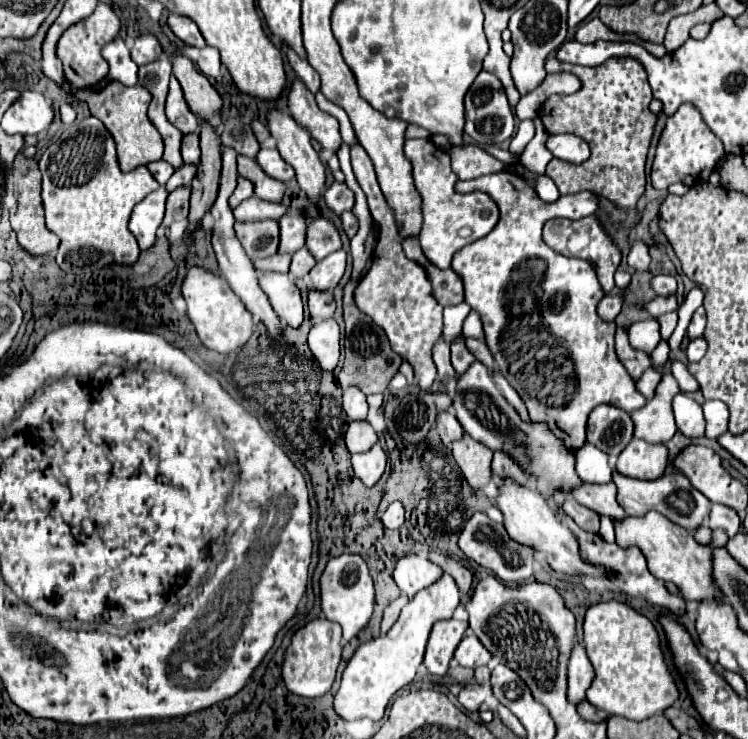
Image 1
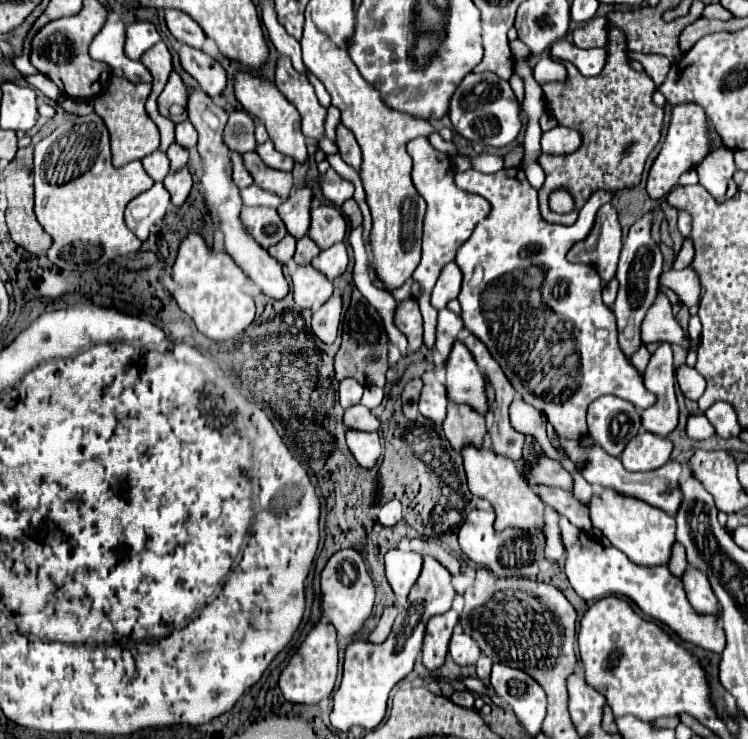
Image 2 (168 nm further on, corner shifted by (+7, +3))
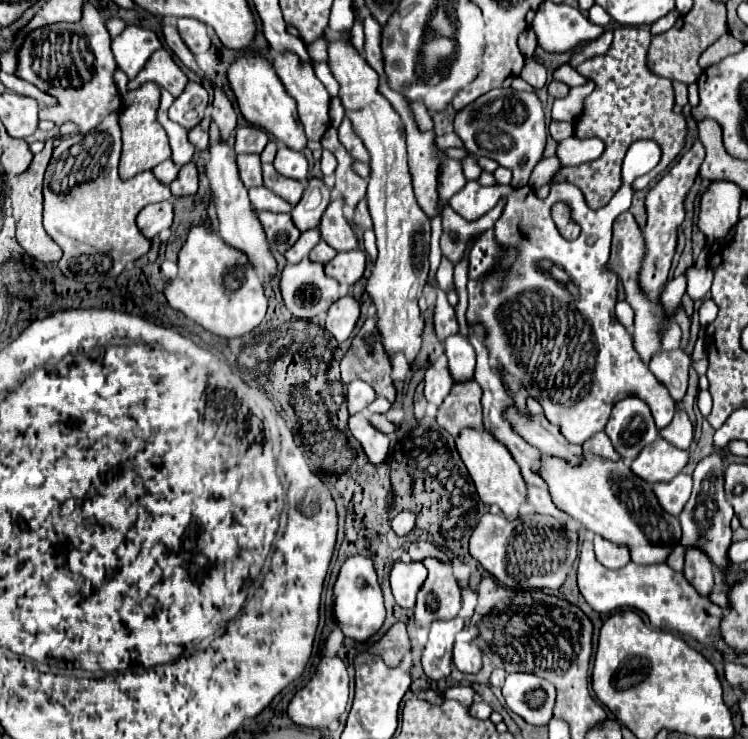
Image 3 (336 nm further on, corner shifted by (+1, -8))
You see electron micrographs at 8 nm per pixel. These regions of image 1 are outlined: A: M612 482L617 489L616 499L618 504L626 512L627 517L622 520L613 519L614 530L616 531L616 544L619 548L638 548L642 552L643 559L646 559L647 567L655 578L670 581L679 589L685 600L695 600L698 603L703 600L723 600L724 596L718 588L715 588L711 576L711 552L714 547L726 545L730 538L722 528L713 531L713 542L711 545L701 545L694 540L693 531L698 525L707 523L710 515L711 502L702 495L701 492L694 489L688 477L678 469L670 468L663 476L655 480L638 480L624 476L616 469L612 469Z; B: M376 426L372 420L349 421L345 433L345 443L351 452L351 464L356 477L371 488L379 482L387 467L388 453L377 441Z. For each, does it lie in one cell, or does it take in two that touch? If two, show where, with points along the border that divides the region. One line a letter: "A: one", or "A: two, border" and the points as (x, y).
A: two, border (627, 516), (639, 516), (650, 510), (659, 511), (692, 533)
B: two, border (377, 443), (367, 450), (355, 452), (351, 455)

